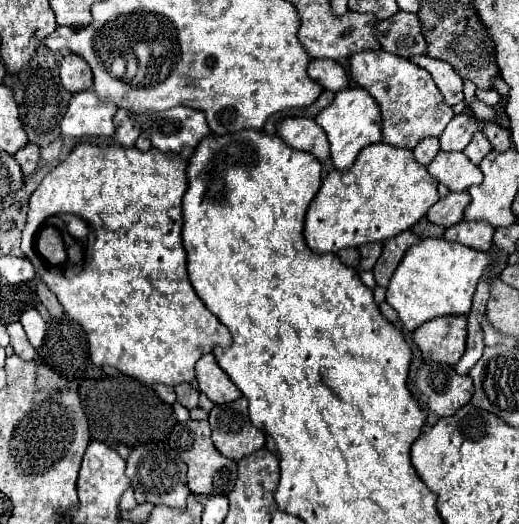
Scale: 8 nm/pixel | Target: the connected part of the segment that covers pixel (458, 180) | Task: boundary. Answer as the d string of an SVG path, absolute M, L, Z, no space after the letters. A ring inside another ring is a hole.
M457 151L437 153L435 159L427 165L427 169L431 177L447 185L449 191L467 191L471 185L479 185L483 181L481 169Z

